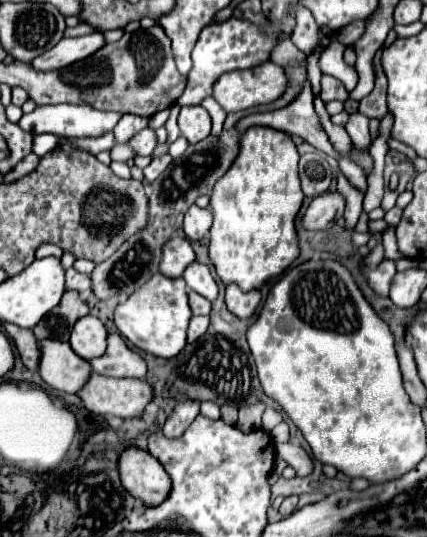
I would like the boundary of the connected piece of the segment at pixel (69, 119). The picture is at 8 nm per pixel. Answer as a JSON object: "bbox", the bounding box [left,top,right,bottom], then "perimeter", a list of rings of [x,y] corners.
{"bbox":[17,106,121,136],"perimeter":[[[37,106],[33,112],[23,114],[17,122],[31,134],[57,134],[57,136],[101,136],[115,128],[121,120],[121,112],[101,112],[87,106]]]}

